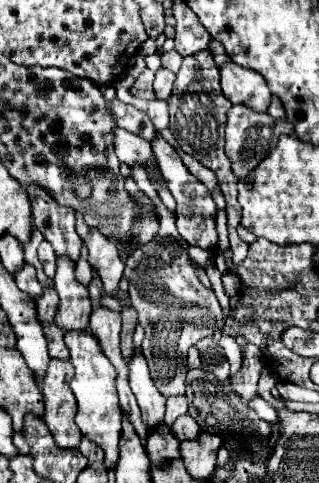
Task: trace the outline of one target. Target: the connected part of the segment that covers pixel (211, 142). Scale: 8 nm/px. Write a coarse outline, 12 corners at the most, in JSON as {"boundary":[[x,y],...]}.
{"boundary":[[210,50],[182,60],[168,98],[180,148],[226,198],[232,276],[248,254],[236,228],[238,178],[224,154],[226,114]]}

